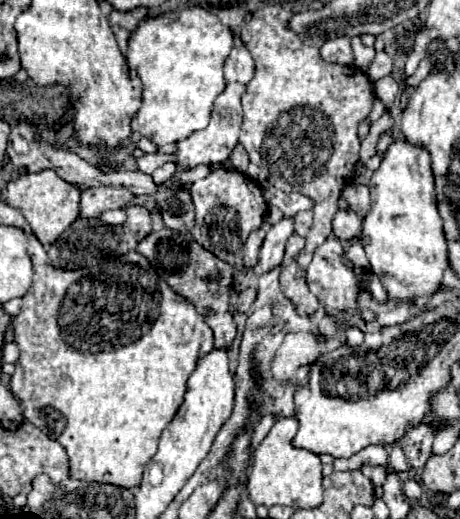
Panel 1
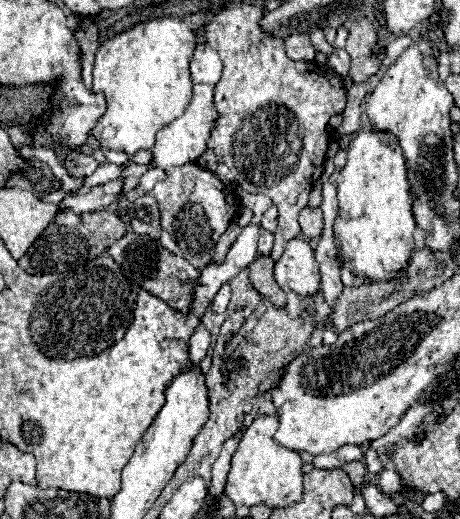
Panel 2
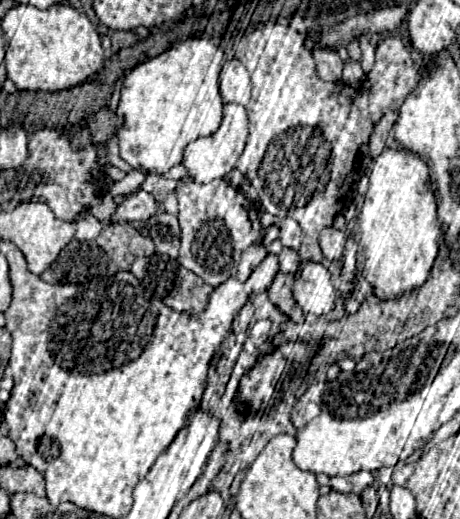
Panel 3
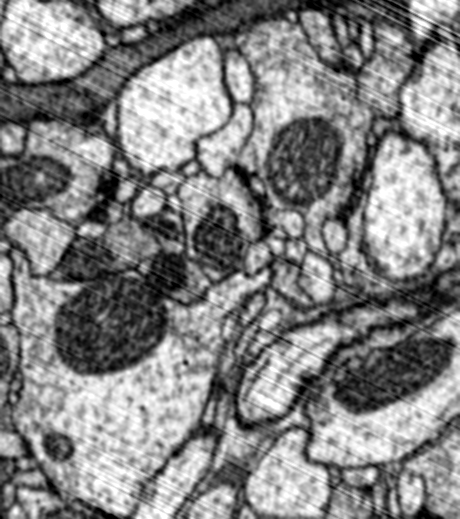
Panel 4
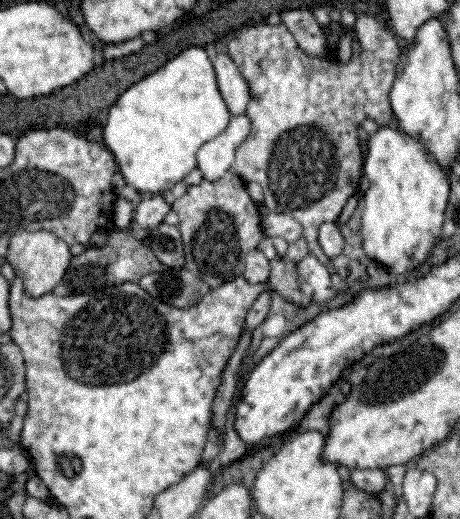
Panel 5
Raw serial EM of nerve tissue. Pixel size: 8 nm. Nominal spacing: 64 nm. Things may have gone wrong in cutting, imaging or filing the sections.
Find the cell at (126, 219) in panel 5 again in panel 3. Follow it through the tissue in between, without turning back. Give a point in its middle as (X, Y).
(132, 183)

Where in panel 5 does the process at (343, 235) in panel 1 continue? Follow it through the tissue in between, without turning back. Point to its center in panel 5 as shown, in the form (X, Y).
(331, 240)

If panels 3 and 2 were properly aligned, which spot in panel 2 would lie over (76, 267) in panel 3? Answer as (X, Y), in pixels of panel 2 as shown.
(55, 253)

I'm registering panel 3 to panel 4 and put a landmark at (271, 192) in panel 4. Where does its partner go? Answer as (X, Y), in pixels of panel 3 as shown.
(267, 197)

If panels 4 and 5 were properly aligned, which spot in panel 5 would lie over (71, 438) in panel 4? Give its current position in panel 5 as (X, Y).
(78, 453)

